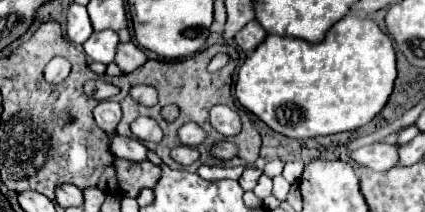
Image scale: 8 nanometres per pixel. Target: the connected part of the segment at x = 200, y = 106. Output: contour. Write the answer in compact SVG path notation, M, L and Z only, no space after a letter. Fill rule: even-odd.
M215 44L215 46L209 46L207 50L197 52L197 54L189 56L189 58L171 60L171 62L169 62L169 60L147 60L147 62L145 62L141 68L137 68L135 72L121 74L121 76L113 76L111 82L115 80L115 86L119 86L119 90L121 90L117 96L113 96L113 100L119 102L121 108L123 108L123 120L119 122L121 134L131 136L129 124L131 124L137 116L147 114L147 116L155 118L155 120L159 122L161 130L163 130L163 140L159 142L159 146L169 146L169 138L179 138L179 136L177 136L177 130L179 130L185 122L191 120L191 122L197 122L197 124L207 132L207 138L209 138L209 140L203 142L203 150L199 150L199 152L201 152L199 162L195 162L195 164L189 166L187 170L195 172L199 164L217 164L217 166L223 166L223 162L215 160L215 158L209 154L209 148L211 148L217 140L223 138L223 136L209 124L209 110L211 110L211 106L215 106L215 104L227 104L229 108L237 110L237 104L235 104L235 100L233 100L233 96L231 96L231 74L233 74L233 70L235 70L237 62L239 62L239 54L237 54L237 50L235 50L233 46L229 46L229 44ZM219 52L229 54L227 66L223 66L219 72L207 72L207 66L209 66L211 58L213 58L215 54L219 54ZM133 84L151 84L151 86L155 86L157 92L159 92L159 102L157 102L153 108L145 108L145 106L143 106L143 112L141 112L141 104L135 102L135 100L129 96L129 88L131 88ZM167 104L179 106L179 118L173 120L173 122L167 122L167 120L163 120L163 116L161 116L161 108L167 106Z

